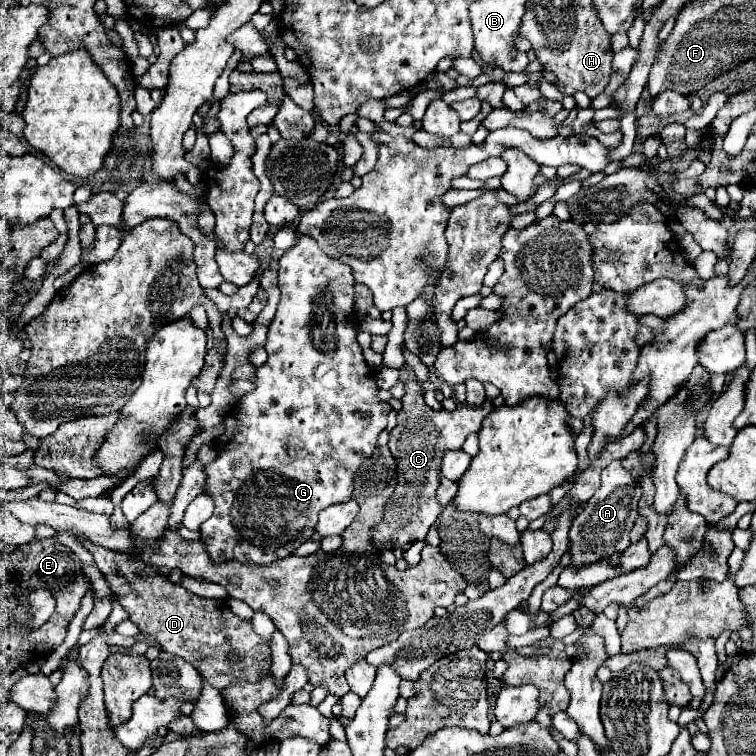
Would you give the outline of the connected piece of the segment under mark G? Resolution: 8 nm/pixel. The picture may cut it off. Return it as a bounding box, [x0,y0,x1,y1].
[200,237,390,565]

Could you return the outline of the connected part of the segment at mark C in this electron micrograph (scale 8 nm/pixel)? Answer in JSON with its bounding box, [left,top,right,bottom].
[370,381,490,549]

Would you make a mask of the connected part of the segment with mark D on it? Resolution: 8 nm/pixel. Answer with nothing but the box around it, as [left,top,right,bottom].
[68,531,272,691]

